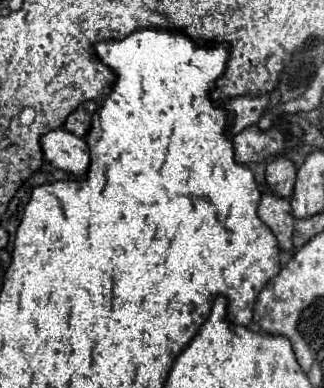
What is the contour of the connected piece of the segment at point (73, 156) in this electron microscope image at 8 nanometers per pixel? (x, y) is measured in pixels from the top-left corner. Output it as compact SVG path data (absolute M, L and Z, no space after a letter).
M64 128L50 130L40 138L44 158L54 166L68 174L82 176L90 164L90 150L84 138L70 134Z

